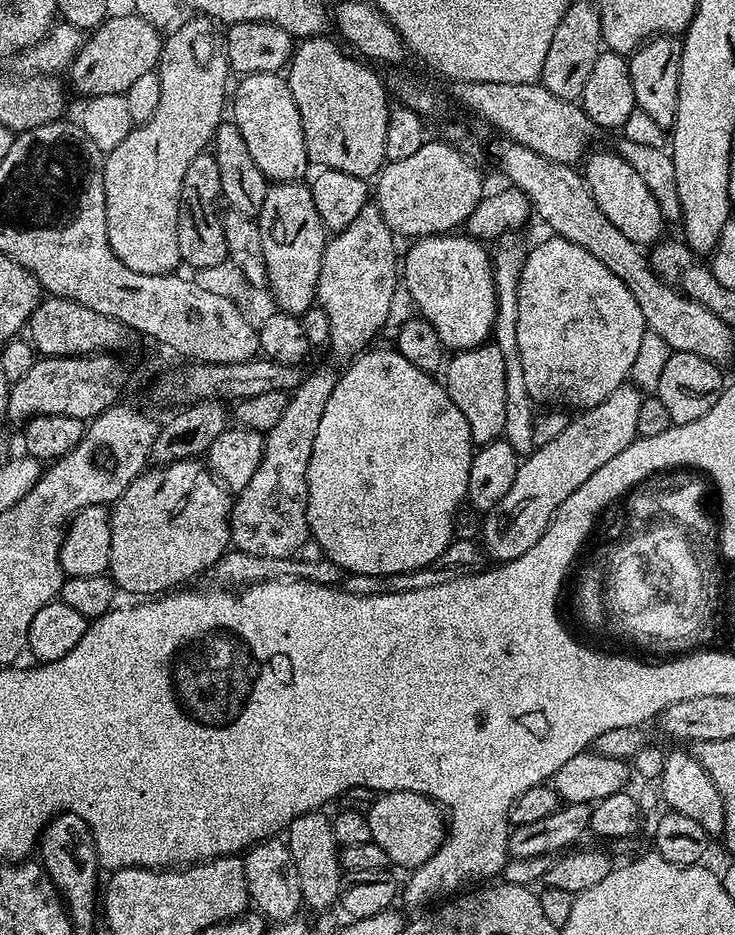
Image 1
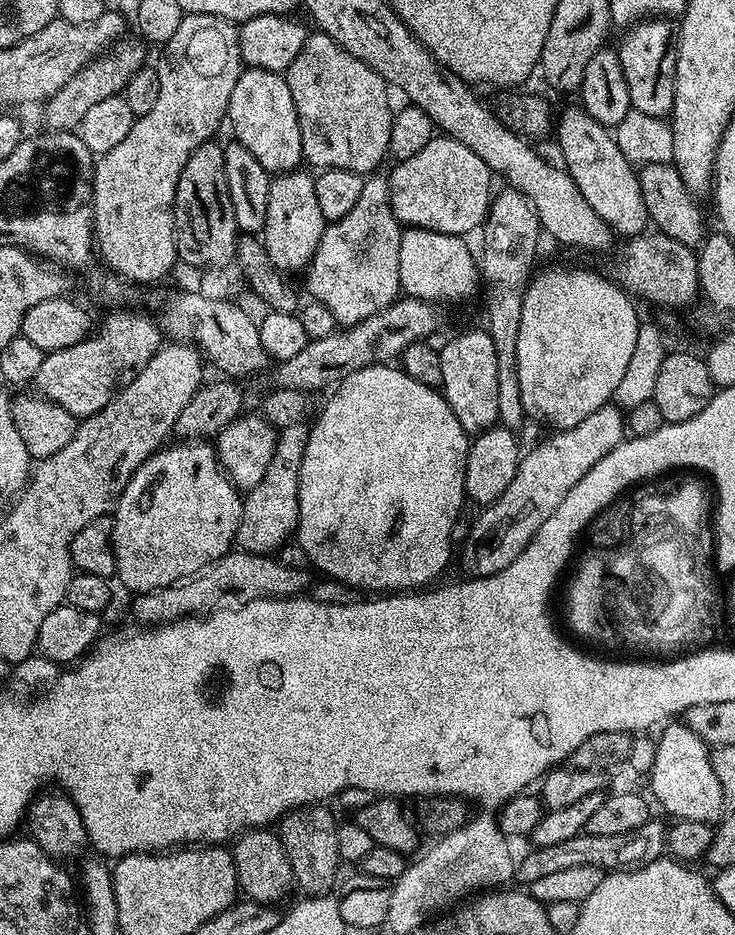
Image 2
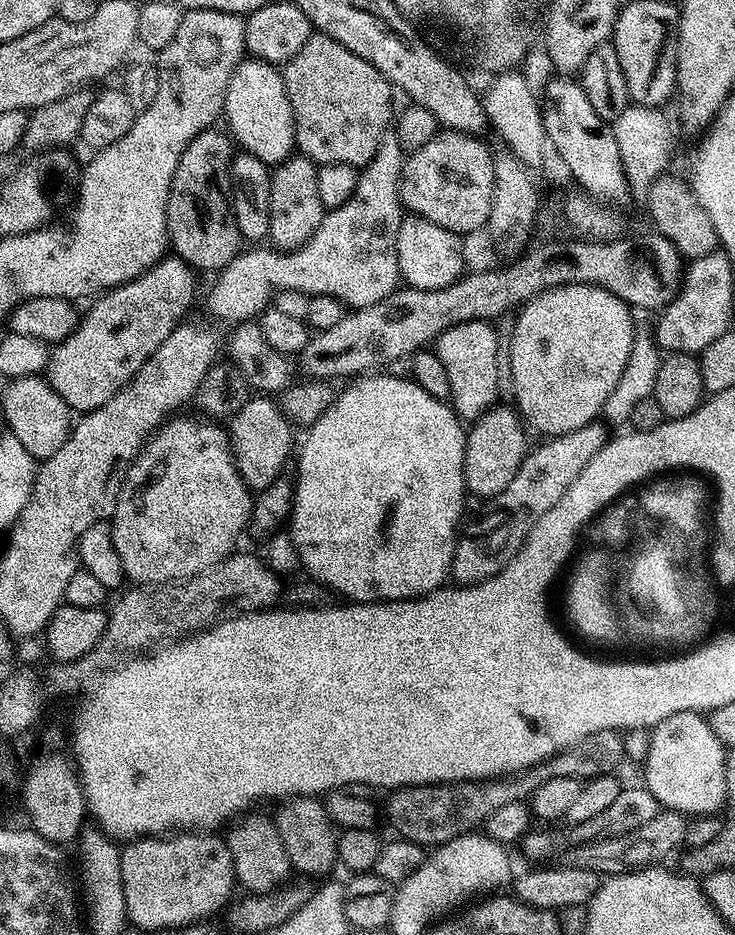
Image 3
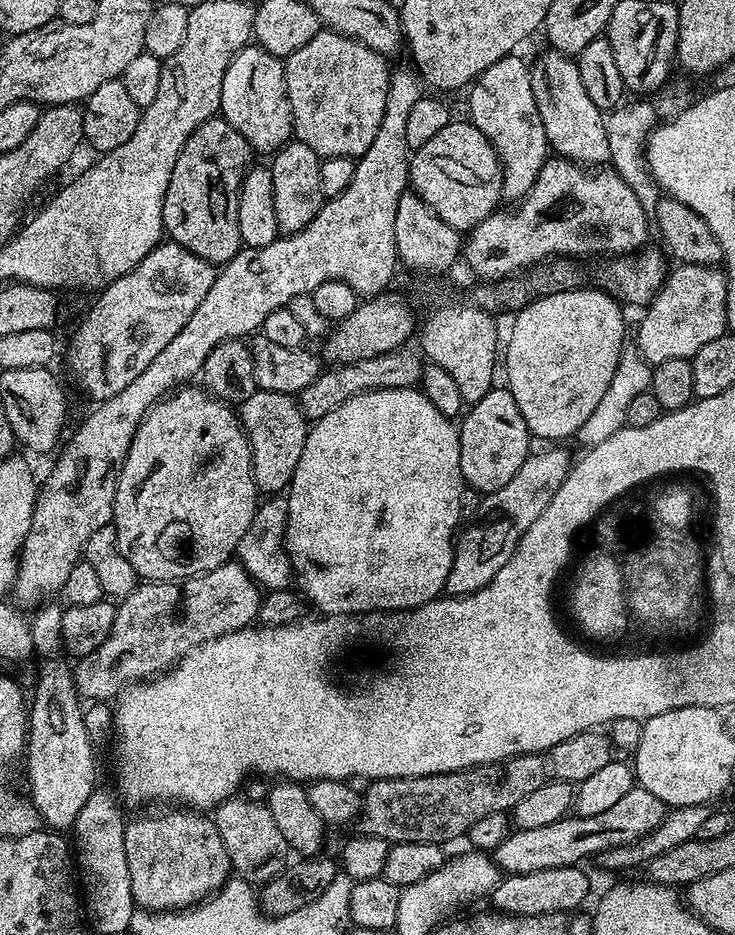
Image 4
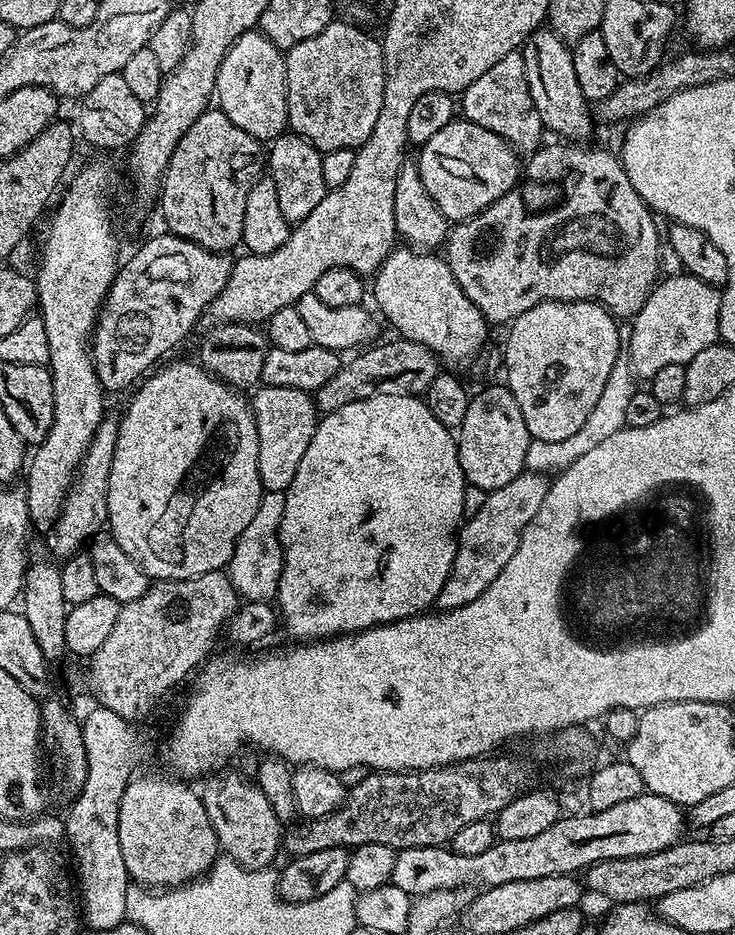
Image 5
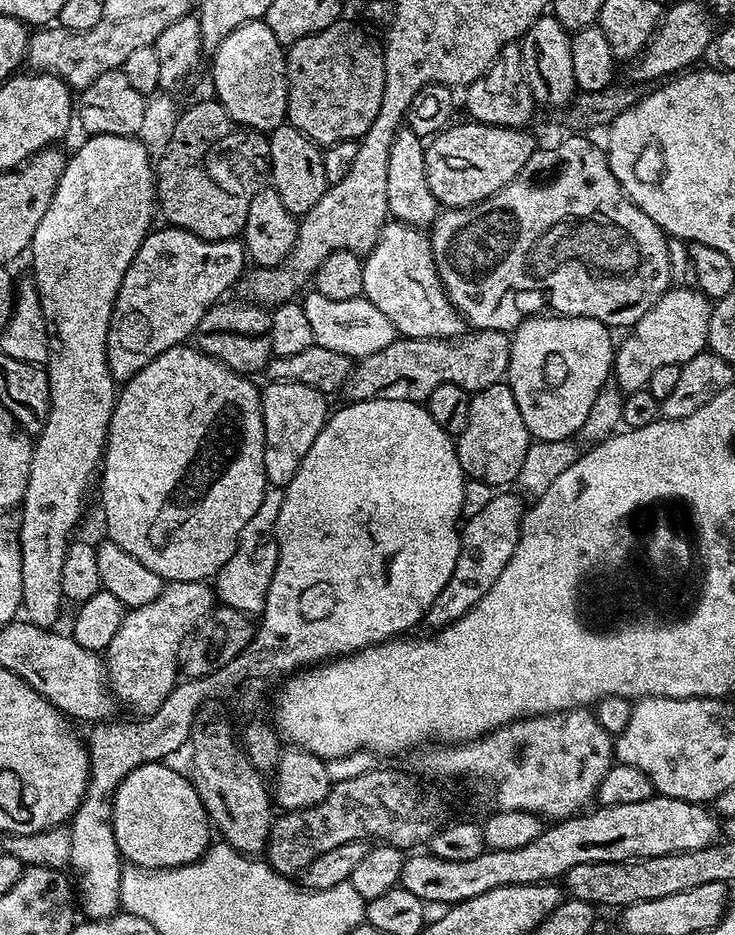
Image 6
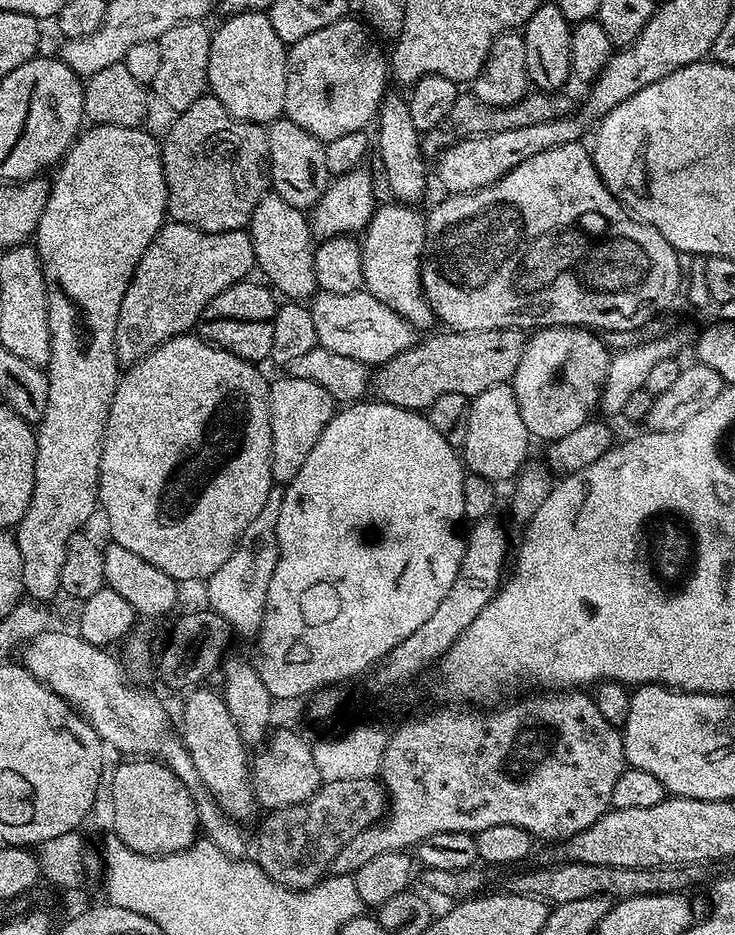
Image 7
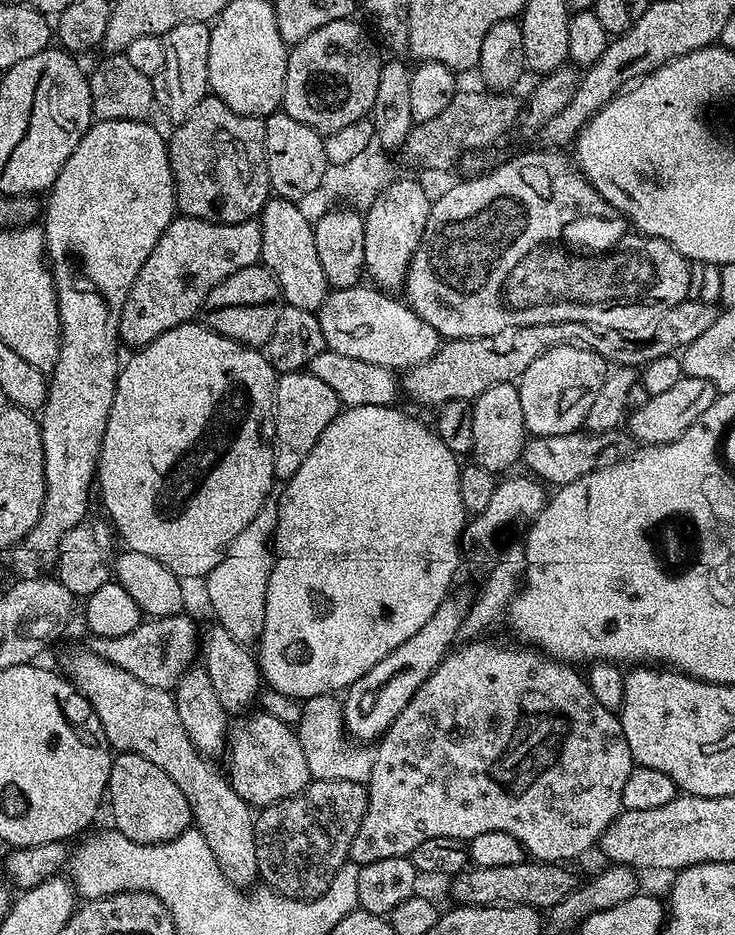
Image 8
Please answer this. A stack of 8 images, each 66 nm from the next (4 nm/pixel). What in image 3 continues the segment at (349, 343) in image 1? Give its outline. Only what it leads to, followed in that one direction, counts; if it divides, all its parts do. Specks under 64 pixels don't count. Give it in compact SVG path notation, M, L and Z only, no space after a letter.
M385 135L384 141L378 146L378 150L374 154L374 158L369 164L364 165L359 169L360 177L358 178L358 186L354 186L354 194L350 194L350 198L346 202L342 202L342 206L337 208L330 208L325 211L322 222L318 226L318 230L314 230L314 234L305 242L301 248L294 248L291 250L271 250L267 252L266 249L260 248L264 246L252 246L249 250L241 251L240 255L228 263L225 268L221 268L218 275L215 277L216 285L212 288L212 293L208 296L208 308L227 326L235 326L251 321L253 318L259 317L260 313L270 304L270 292L268 296L268 284L272 290L279 290L282 292L302 292L305 294L326 294L338 298L349 309L355 310L357 308L365 308L366 306L374 306L374 302L382 302L382 298L386 298L390 293L396 291L398 285L401 283L400 271L398 270L398 226L402 219L402 205L400 202L400 175L404 169L404 161L406 153L404 147L398 143L395 135Z

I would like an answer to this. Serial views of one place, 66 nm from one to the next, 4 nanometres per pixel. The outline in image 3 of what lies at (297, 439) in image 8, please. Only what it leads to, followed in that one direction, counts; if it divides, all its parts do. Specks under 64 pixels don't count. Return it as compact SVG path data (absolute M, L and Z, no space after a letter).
M264 394L253 395L238 410L238 414L230 417L230 439L232 441L232 456L236 460L236 469L240 477L253 493L264 492L275 482L281 479L284 467L288 464L288 455L293 455L292 431L294 425L291 420L284 417L284 411L280 409L275 399Z

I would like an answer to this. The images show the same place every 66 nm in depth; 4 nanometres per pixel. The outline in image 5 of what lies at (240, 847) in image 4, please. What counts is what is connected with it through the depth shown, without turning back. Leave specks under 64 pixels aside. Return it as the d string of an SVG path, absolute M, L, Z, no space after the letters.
M219 776L212 778L217 780L210 781L202 788L202 799L223 855L249 870L271 869L276 855L282 852L282 822L278 814L274 814L270 798L266 798L260 785L251 779L248 781L240 776Z

